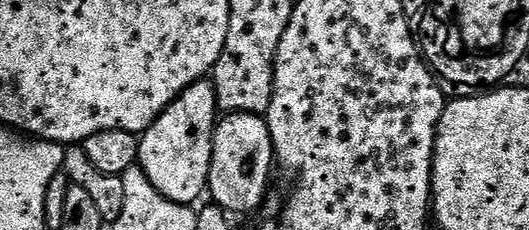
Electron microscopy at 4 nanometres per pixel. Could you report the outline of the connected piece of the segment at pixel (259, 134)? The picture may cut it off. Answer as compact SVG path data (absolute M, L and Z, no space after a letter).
M233 112L216 123L213 134L211 169L207 179L210 199L224 212L255 212L267 196L267 183L271 180L271 164L276 163L275 147L269 126L262 115L253 112Z

